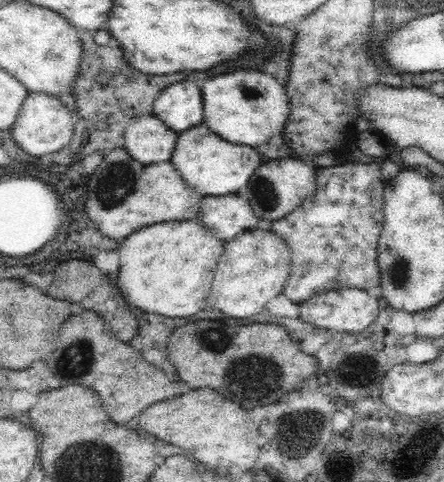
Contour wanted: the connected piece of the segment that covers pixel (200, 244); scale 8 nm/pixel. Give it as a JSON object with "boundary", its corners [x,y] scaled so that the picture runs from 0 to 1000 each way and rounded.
{"boundary":[[[378,459],[347,463],[315,479],[302,479],[279,500],[270,500],[270,554],[264,571],[264,593],[279,620],[333,649],[356,649],[369,658],[423,658],[468,637],[468,612],[486,562],[486,546],[500,529],[500,500],[468,483],[446,463],[428,459]]]}

